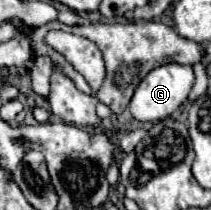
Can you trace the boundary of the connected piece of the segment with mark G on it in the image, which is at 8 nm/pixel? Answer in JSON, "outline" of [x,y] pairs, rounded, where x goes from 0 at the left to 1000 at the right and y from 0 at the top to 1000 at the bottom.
{"outline":[[[782,305],[754,314],[735,333],[716,333],[678,390],[649,410],[630,476],[611,495],[611,524],[630,543],[630,562],[668,571],[668,581],[763,581],[810,562],[820,533],[839,533],[858,514],[858,495],[886,486],[886,457],[915,419],[924,362],[915,362],[915,324],[905,314],[858,314],[858,305]]]}

